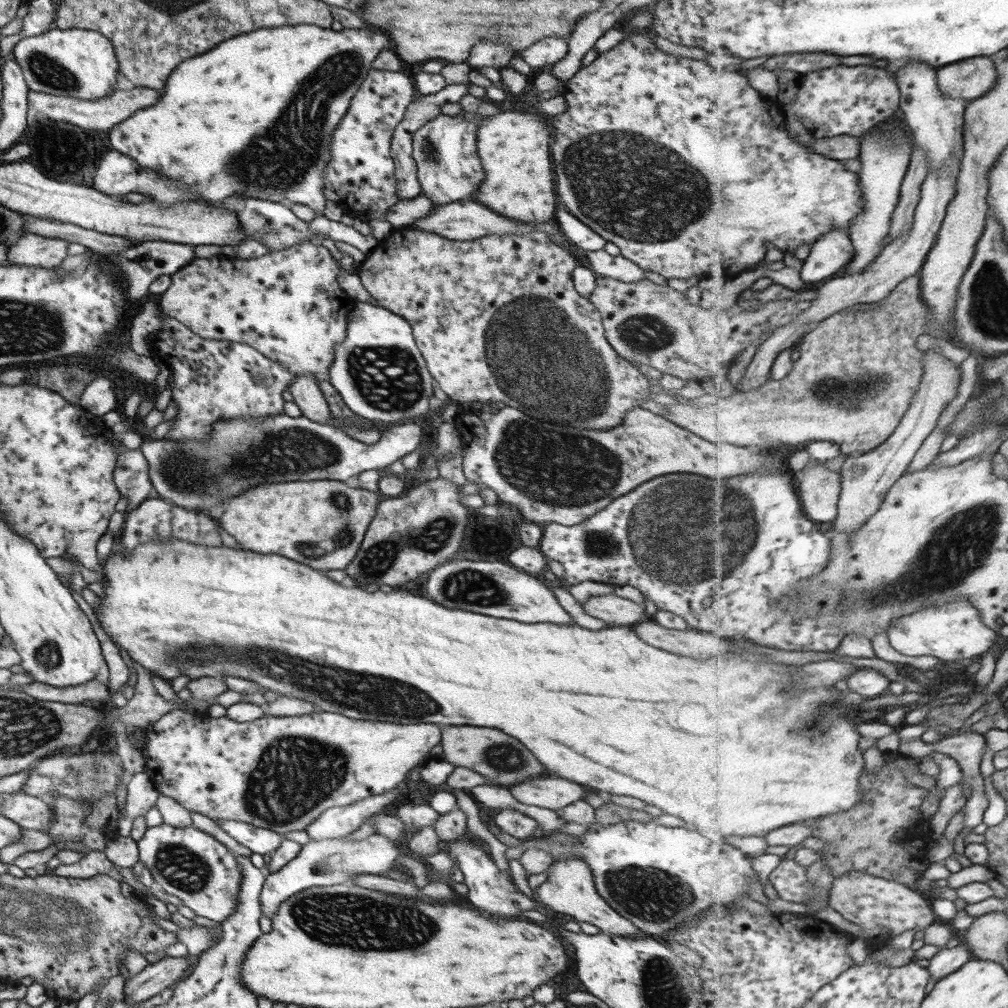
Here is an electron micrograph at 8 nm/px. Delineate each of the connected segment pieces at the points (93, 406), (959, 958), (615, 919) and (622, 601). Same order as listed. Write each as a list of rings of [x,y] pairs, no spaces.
[[[104,376],[94,379],[82,393],[79,406],[84,409],[85,415],[103,416],[108,414],[117,405],[117,398],[112,389],[112,383]]]
[[[966,942],[958,946],[941,951],[931,960],[929,969],[932,970],[934,982],[939,983],[946,976],[958,972],[965,964],[972,960],[971,948]]]
[[[581,858],[558,859],[553,861],[547,870],[547,880],[535,887],[536,898],[543,902],[554,916],[568,914],[578,922],[589,922],[598,926],[602,933],[619,937],[640,937],[646,934],[634,923],[626,920],[617,910],[614,910],[597,891],[591,868]]]
[[[614,593],[590,597],[580,606],[588,616],[598,619],[605,626],[631,627],[648,617],[643,604],[636,604]]]

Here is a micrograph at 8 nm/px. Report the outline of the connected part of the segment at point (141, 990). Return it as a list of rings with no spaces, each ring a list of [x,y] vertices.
[[[169,956],[147,965],[140,973],[131,975],[126,981],[123,989],[124,1002],[133,1005],[160,994],[186,970],[191,970],[190,964],[188,957]]]

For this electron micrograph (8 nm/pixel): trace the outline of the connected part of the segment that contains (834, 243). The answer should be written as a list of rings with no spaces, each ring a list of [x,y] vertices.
[[[851,230],[827,233],[813,246],[812,254],[804,261],[802,279],[817,287],[823,284],[822,280],[842,272],[856,255]]]

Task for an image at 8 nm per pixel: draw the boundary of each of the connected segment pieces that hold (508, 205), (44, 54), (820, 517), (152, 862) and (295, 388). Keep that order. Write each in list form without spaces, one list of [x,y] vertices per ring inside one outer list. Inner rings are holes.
[[[503,112],[478,118],[478,158],[485,179],[472,198],[498,214],[521,223],[551,223],[555,220],[555,174],[551,157],[552,134],[546,116]]]
[[[53,27],[45,33],[23,38],[13,48],[11,58],[15,60],[22,69],[29,90],[42,94],[50,94],[60,97],[71,97],[80,100],[102,99],[112,93],[118,84],[119,62],[115,48],[111,42],[93,30],[68,29],[62,30]]]
[[[812,462],[797,474],[801,500],[805,502],[810,518],[820,522],[835,522],[839,517],[842,494],[842,475],[826,465]]]
[[[151,826],[137,842],[139,861],[150,869],[155,886],[178,896],[198,916],[222,922],[234,912],[239,901],[242,873],[237,858],[212,835],[194,826]]]
[[[316,375],[296,376],[289,386],[289,392],[300,408],[302,414],[318,424],[331,424],[330,407],[325,401],[323,392],[318,388]]]

